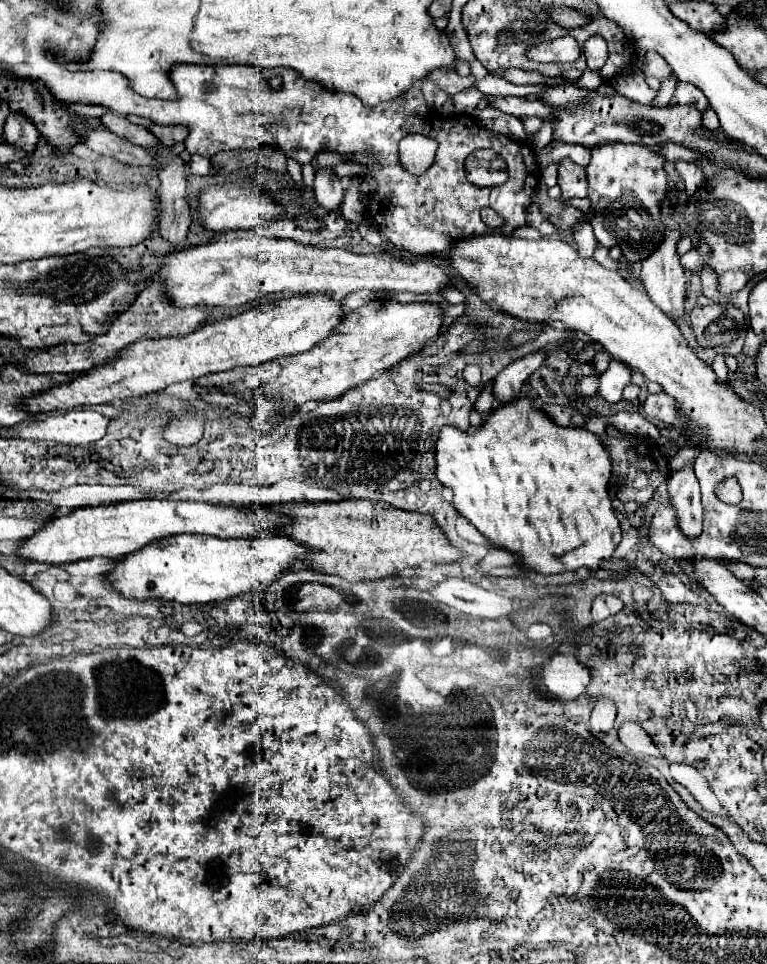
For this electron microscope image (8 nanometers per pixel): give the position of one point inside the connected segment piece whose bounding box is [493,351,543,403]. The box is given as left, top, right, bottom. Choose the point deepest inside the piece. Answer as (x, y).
(506, 386)

